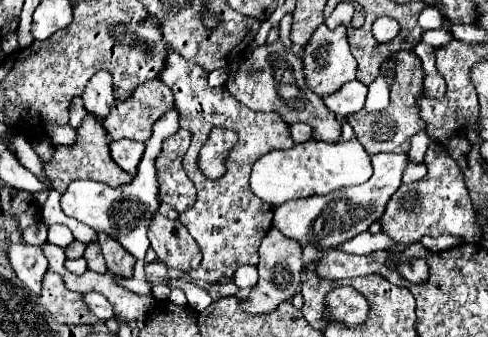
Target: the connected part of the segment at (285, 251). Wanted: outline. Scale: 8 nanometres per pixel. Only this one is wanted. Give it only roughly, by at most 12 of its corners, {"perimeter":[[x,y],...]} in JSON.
{"perimeter":[[271,228],[243,308],[265,314],[301,284],[301,246]]}

